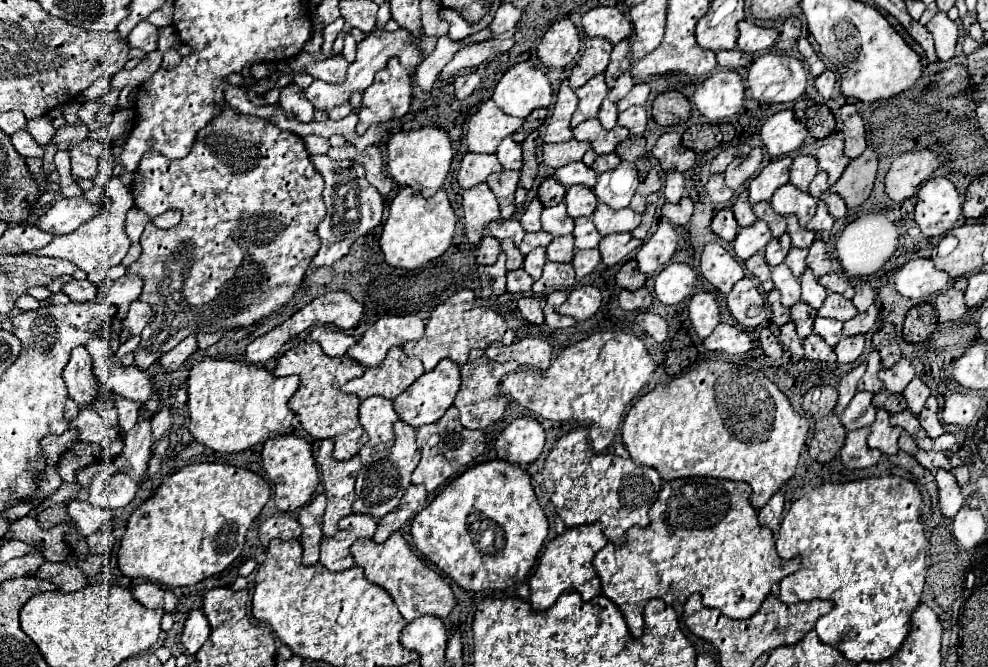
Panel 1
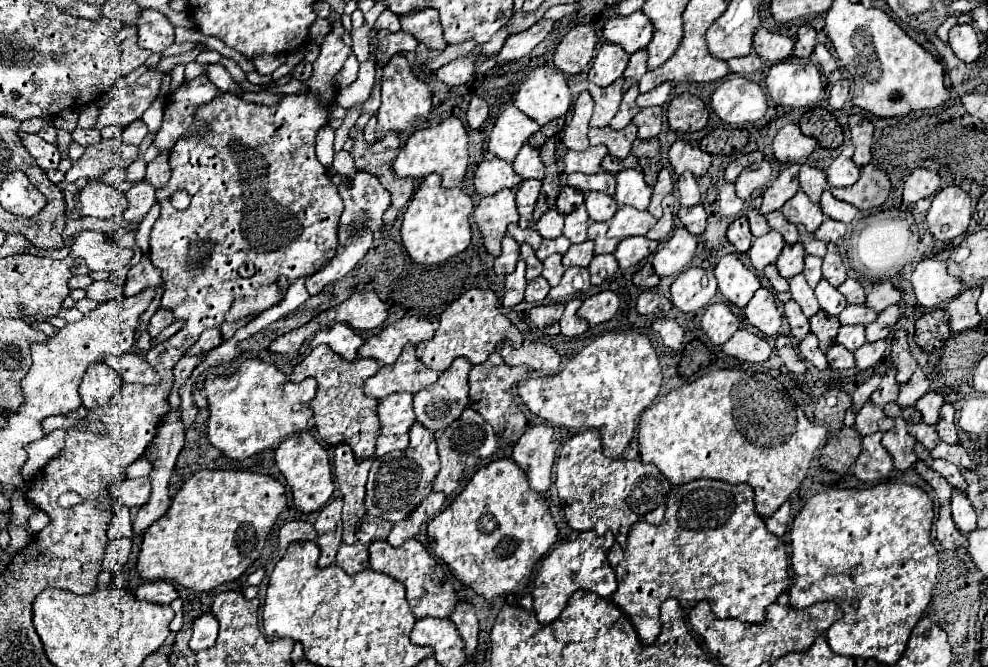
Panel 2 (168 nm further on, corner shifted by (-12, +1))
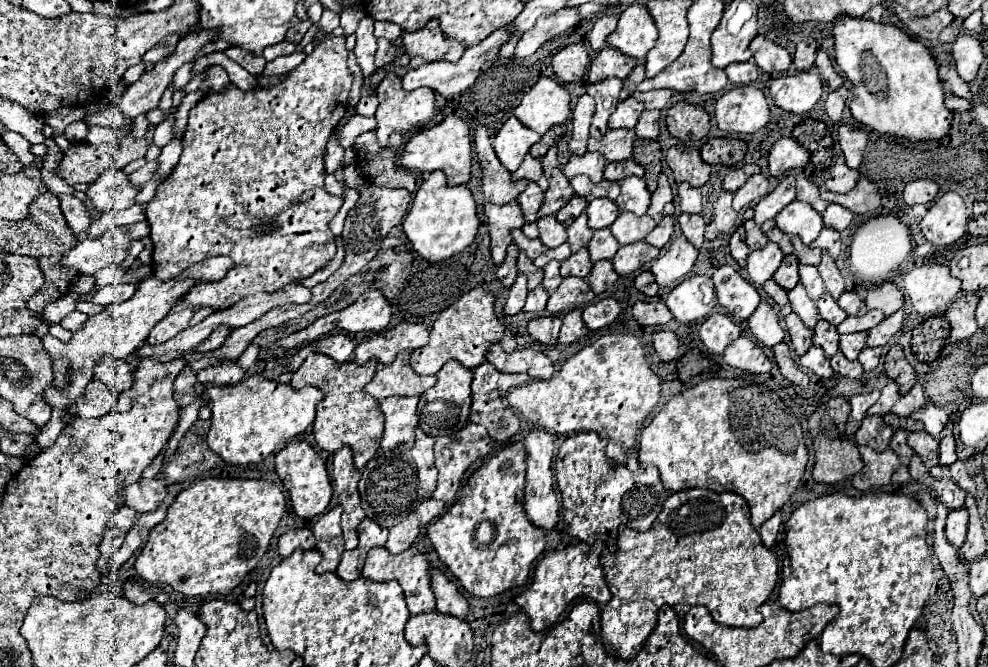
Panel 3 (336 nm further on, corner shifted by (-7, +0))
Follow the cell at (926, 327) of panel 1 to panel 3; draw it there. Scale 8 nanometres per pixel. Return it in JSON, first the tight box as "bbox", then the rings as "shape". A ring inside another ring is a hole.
{"bbox":[911,316,949,360],"shape":[[[943,316],[927,318],[925,322],[913,328],[913,340],[911,340],[913,354],[919,360],[923,360],[925,356],[929,356],[929,360],[935,360],[945,348],[947,338],[949,338],[947,320]]]}

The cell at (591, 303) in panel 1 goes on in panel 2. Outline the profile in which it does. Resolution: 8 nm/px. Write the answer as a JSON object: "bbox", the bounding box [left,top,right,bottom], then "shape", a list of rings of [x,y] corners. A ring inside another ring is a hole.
{"bbox":[578,291,620,327],"shape":[[[602,291],[598,295],[584,299],[578,315],[582,315],[590,323],[590,327],[594,327],[598,323],[610,321],[616,315],[618,307],[620,307],[618,295],[614,291]]]}

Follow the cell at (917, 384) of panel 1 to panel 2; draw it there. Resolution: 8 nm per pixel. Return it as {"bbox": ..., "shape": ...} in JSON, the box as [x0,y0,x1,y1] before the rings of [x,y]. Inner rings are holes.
{"bbox":[916,393,944,425],"shape":[[[926,393],[918,403],[916,409],[922,413],[922,421],[928,425],[936,425],[940,421],[940,407],[944,403],[944,397],[940,397],[940,393]]]}

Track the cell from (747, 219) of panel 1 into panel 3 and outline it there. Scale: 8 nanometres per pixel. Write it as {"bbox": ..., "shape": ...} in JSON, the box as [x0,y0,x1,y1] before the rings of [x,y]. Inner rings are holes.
{"bbox":[743,214,767,250],"shape":[[[745,214],[745,218],[743,218],[743,228],[745,228],[745,232],[747,232],[747,246],[751,248],[751,250],[757,250],[757,248],[763,248],[765,244],[767,244],[767,236],[763,234],[763,230],[753,222],[753,218],[749,216],[747,218],[747,214]]]}

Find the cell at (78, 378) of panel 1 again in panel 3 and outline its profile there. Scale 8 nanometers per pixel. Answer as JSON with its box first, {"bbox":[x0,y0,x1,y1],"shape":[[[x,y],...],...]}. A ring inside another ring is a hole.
{"bbox":[75,380,117,418],"shape":[[[91,380],[85,394],[75,402],[79,418],[97,418],[113,410],[117,404],[117,394],[107,388],[101,380]]]}

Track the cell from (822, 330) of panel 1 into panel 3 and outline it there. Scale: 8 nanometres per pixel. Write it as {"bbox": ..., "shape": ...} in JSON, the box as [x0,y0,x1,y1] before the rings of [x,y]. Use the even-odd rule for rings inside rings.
{"bbox":[839,332,867,360],"shape":[[[853,332],[853,334],[843,334],[839,338],[839,348],[849,360],[857,360],[859,352],[865,348],[865,338],[867,332]]]}

